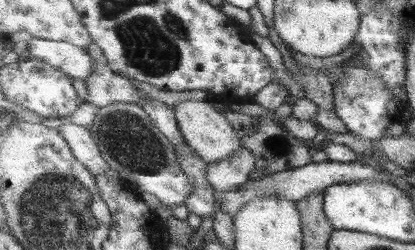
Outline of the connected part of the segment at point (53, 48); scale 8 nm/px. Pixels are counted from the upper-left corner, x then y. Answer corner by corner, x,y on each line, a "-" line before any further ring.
29,37
29,45
28,56
46,60
73,78
85,81
94,73
94,58
78,45
34,37

